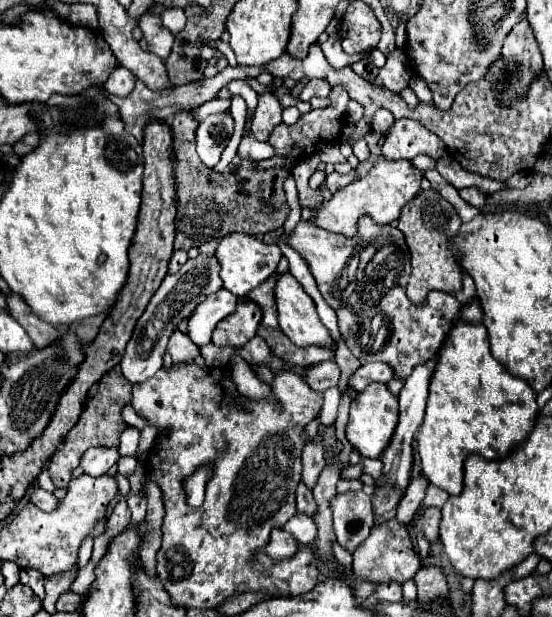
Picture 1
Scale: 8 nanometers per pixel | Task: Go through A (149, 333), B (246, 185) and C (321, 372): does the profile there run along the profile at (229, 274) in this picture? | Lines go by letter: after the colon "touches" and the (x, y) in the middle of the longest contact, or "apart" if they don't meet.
A: touches (219, 270)
B: touches (242, 232)
C: apart

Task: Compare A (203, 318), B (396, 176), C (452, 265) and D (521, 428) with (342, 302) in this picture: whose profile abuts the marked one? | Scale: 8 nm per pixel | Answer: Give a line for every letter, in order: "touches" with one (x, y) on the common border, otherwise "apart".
A: apart
B: touches (357, 227)
C: touches (410, 274)
D: touches (445, 335)

